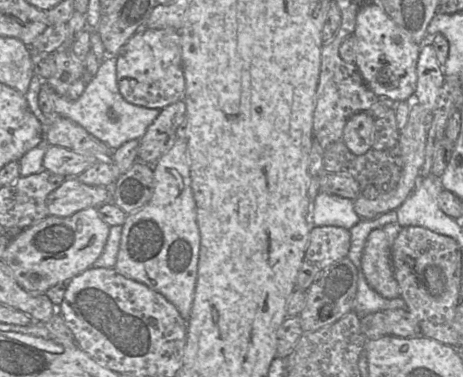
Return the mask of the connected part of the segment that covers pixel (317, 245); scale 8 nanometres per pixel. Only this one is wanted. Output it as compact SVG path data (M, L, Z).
M315 226L311 229L297 288L306 291L318 274L332 263L347 257L351 246L348 229L338 226Z

